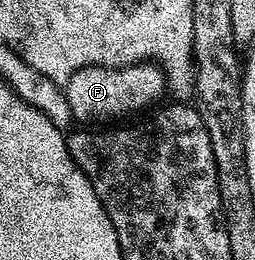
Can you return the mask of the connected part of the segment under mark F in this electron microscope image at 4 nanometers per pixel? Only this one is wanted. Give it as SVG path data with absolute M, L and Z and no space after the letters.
M155 63L123 65L120 69L111 69L105 65L91 65L74 71L74 75L62 87L69 101L73 118L80 123L92 123L95 117L120 117L123 113L132 113L135 109L155 106L163 93L166 93L164 72Z

